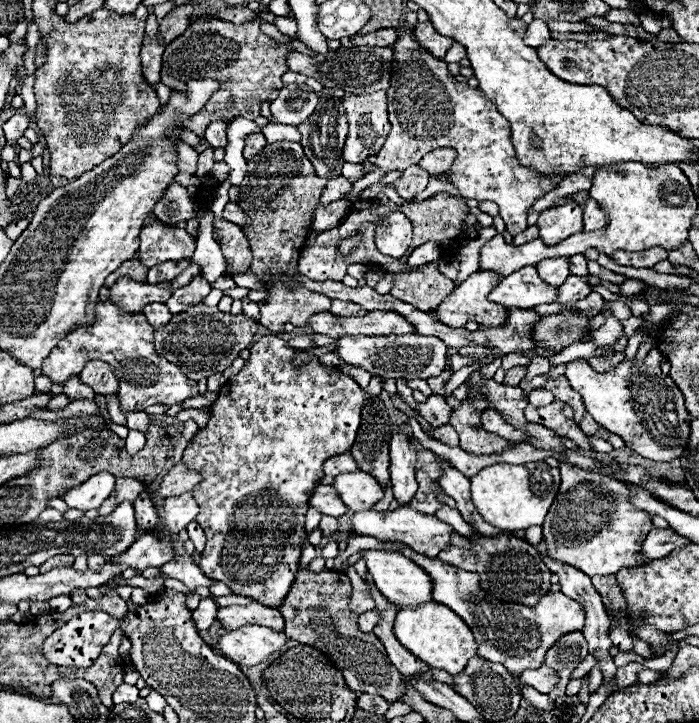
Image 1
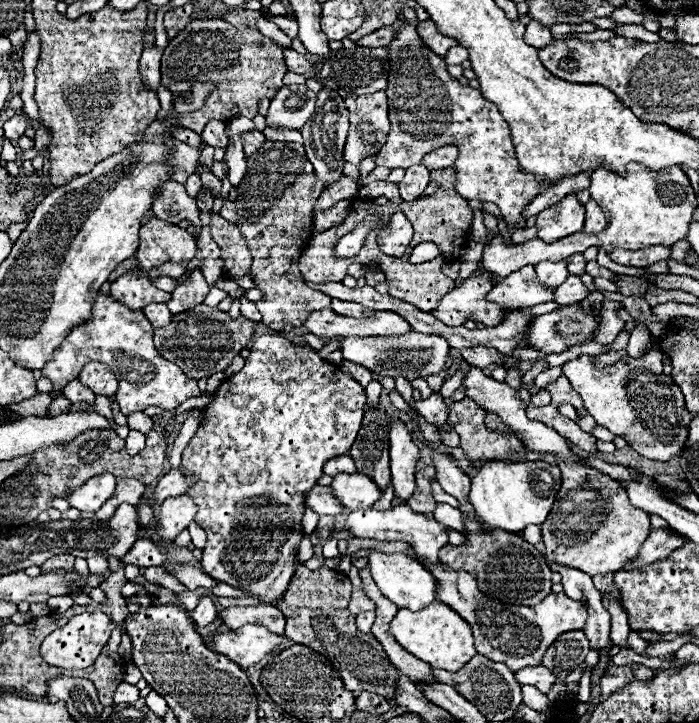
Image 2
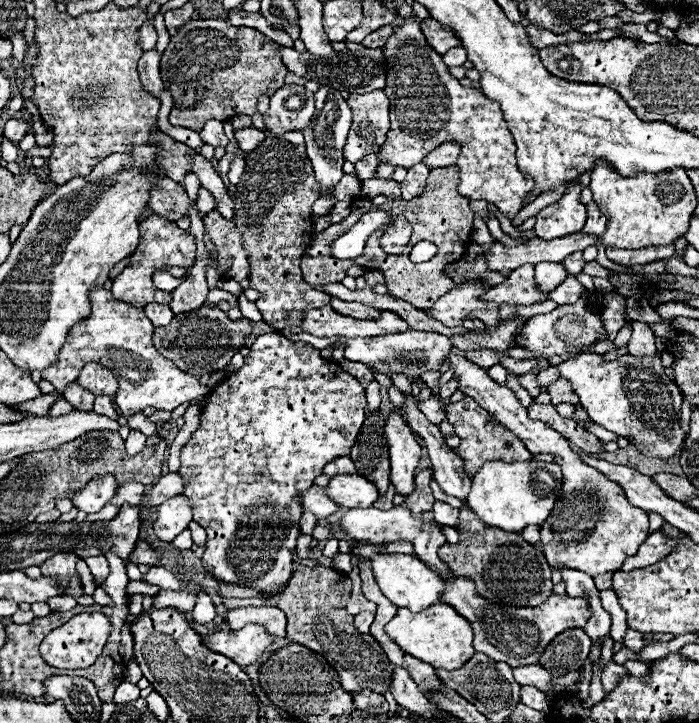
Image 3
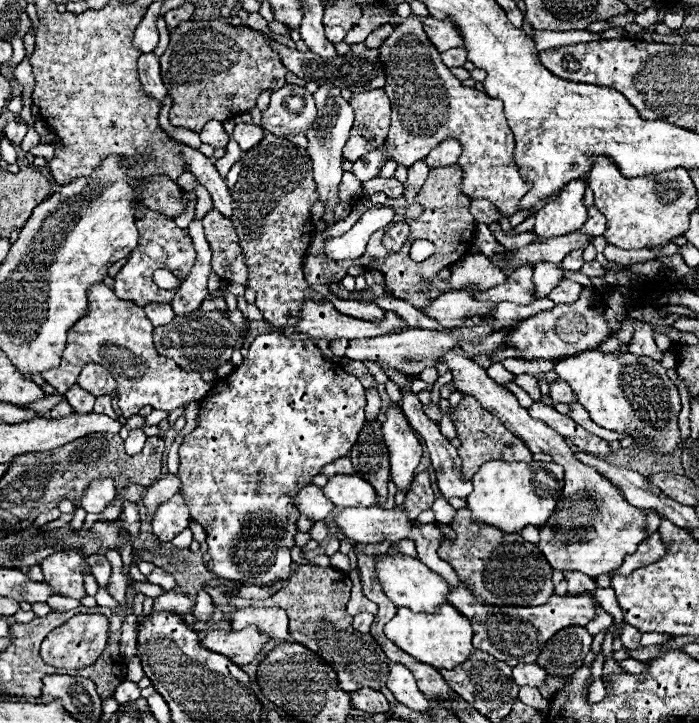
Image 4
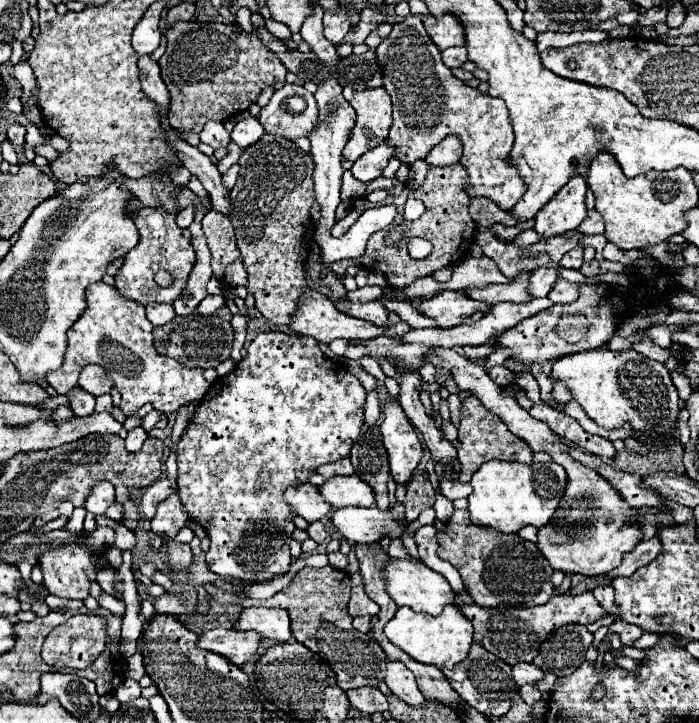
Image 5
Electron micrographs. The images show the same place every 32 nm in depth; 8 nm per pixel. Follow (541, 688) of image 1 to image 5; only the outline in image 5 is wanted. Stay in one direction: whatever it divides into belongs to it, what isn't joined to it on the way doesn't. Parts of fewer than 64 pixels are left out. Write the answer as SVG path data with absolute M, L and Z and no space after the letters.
M516 664L512 666L512 678L518 686L524 686L524 684L532 684L536 686L542 678L544 678L544 670L538 668L536 664Z

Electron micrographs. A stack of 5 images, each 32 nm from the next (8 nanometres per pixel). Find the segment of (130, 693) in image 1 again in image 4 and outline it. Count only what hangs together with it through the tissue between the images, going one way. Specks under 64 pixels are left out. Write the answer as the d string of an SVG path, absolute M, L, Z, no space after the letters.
M124 680L114 692L114 700L120 702L120 704L122 702L132 702L136 698L140 698L140 688L134 682L128 682L128 680Z

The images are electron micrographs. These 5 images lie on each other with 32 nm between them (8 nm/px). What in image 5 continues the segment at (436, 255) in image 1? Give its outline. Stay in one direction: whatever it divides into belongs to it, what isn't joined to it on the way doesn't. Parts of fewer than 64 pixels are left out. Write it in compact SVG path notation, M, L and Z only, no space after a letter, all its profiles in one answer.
M411 238L407 244L409 255L416 260L427 257L433 249L433 246L427 240L421 238Z

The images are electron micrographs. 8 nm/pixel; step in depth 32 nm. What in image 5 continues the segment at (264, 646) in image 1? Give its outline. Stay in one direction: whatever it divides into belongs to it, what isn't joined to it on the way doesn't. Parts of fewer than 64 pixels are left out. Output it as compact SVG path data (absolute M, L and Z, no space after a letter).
M214 628L214 630L204 632L198 638L198 648L220 654L220 656L228 658L232 664L242 666L242 664L254 660L262 640L264 640L264 636L254 630L238 632L238 630Z

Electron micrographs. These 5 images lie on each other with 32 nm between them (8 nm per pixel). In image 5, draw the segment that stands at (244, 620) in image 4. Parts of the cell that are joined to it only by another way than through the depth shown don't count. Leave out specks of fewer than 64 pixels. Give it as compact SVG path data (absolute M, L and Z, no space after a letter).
M244 608L234 628L256 628L256 632L276 642L288 642L292 638L288 612L282 608Z

